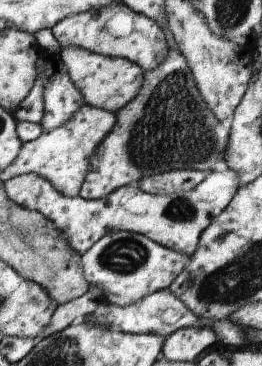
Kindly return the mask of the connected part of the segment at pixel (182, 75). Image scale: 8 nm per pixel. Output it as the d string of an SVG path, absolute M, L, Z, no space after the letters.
M169 47L160 65L144 71L138 93L114 115L116 123L89 157L80 197L87 200L106 197L150 173L186 168L207 173L228 169L224 154L229 129L208 109L178 48Z

